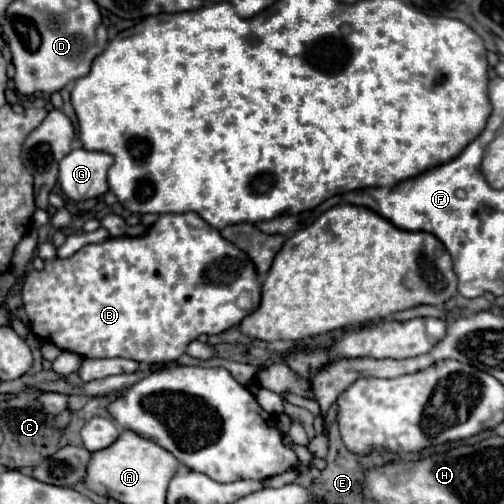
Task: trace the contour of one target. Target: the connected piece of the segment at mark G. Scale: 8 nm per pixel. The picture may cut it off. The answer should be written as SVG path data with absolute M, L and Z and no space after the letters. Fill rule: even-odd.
M75 149L59 163L59 185L73 201L97 199L107 193L107 171L113 157L99 151Z

